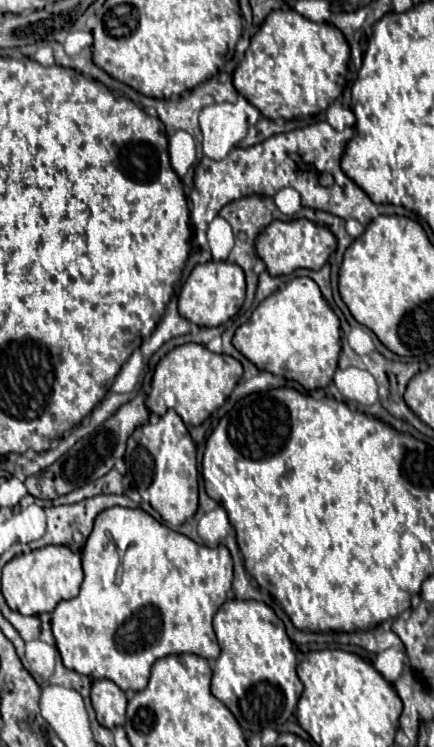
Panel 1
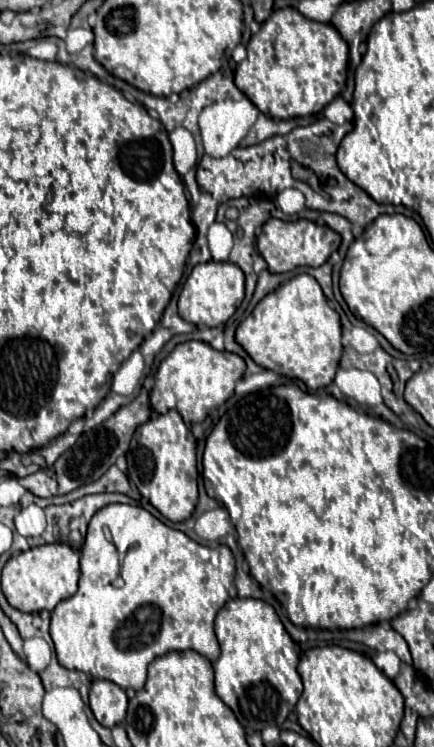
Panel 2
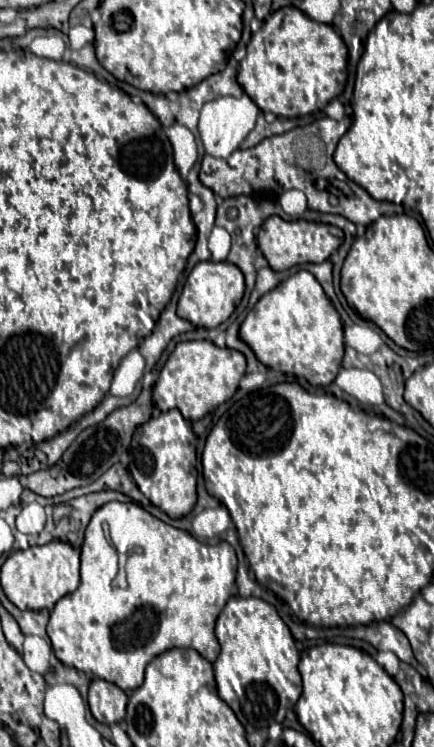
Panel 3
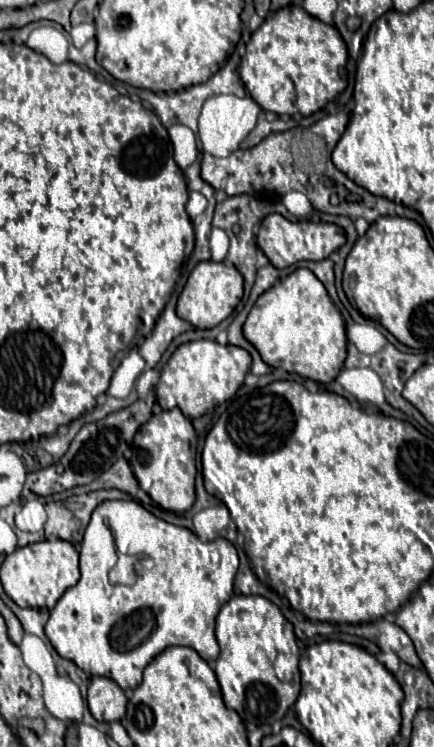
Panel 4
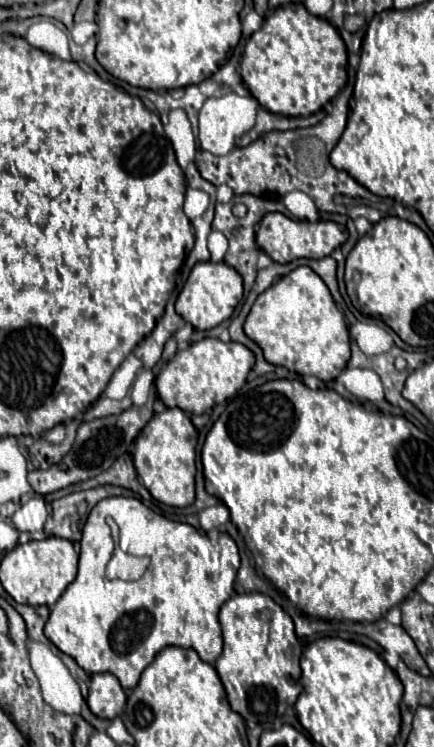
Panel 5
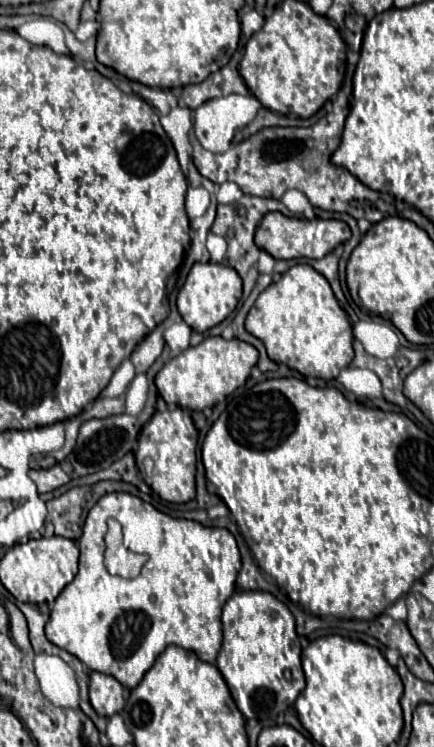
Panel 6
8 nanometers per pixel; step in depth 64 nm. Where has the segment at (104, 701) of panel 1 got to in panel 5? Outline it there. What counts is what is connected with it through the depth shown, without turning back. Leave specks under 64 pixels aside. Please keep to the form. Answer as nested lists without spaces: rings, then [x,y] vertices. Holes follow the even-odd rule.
[[[92,674],[88,706],[98,718],[116,718],[126,706],[126,692],[112,674]]]

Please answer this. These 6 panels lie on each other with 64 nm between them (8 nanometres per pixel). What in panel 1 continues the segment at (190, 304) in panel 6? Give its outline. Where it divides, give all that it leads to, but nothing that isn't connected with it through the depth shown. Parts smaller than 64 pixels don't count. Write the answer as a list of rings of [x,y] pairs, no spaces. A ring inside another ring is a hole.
[[[210,260],[206,264],[198,264],[184,282],[178,296],[178,312],[192,324],[220,326],[240,310],[244,302],[244,292],[246,292],[244,272],[238,264]]]

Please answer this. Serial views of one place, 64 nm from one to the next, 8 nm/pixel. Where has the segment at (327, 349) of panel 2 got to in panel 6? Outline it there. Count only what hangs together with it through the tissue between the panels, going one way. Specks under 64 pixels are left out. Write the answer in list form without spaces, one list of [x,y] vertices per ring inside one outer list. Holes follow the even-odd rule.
[[[308,264],[292,266],[258,296],[248,312],[246,328],[264,342],[274,362],[282,362],[302,376],[334,380],[354,358],[354,336],[348,316],[340,308],[328,280]]]

